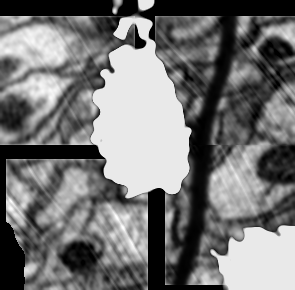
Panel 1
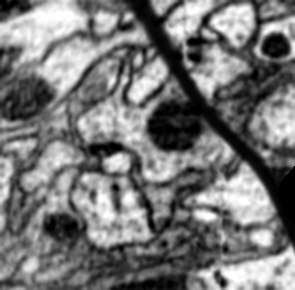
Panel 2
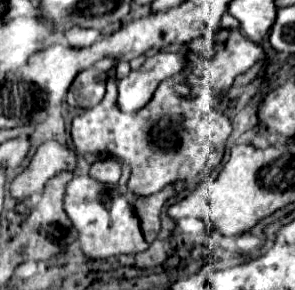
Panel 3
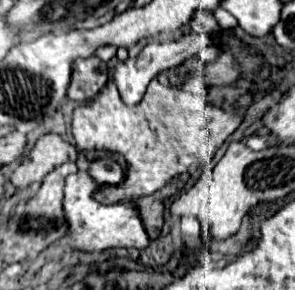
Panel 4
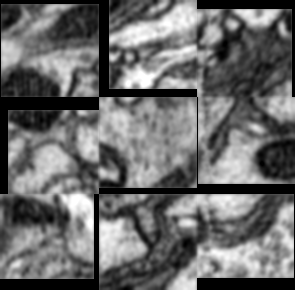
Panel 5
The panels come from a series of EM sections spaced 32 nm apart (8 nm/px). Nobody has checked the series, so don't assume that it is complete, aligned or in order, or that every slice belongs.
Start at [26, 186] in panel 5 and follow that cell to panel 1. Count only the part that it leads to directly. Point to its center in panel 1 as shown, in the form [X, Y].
[76, 185]

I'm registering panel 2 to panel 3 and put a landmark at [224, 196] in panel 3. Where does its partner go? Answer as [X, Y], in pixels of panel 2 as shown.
[238, 189]

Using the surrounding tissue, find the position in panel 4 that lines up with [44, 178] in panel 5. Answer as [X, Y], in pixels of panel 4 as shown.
[42, 167]

